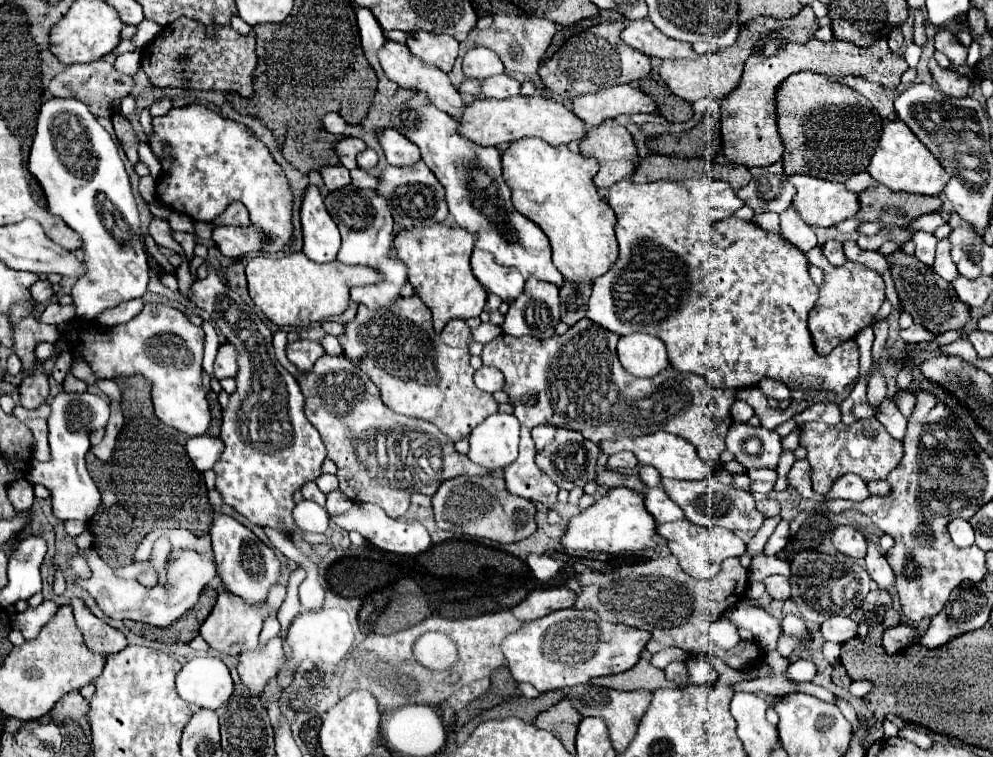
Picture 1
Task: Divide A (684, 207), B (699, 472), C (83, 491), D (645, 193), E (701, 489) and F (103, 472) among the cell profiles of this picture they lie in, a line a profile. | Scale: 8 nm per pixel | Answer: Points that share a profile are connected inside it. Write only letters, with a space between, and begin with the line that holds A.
A D
B
C
E
F

